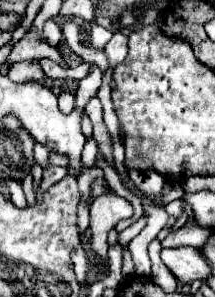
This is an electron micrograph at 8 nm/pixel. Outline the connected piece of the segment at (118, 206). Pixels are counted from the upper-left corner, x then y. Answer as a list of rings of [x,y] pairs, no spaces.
[[[115,191],[103,193],[91,203],[89,228],[93,235],[89,241],[89,253],[97,259],[99,273],[107,271],[109,229],[115,227],[119,219],[127,217],[133,217],[133,207]]]

